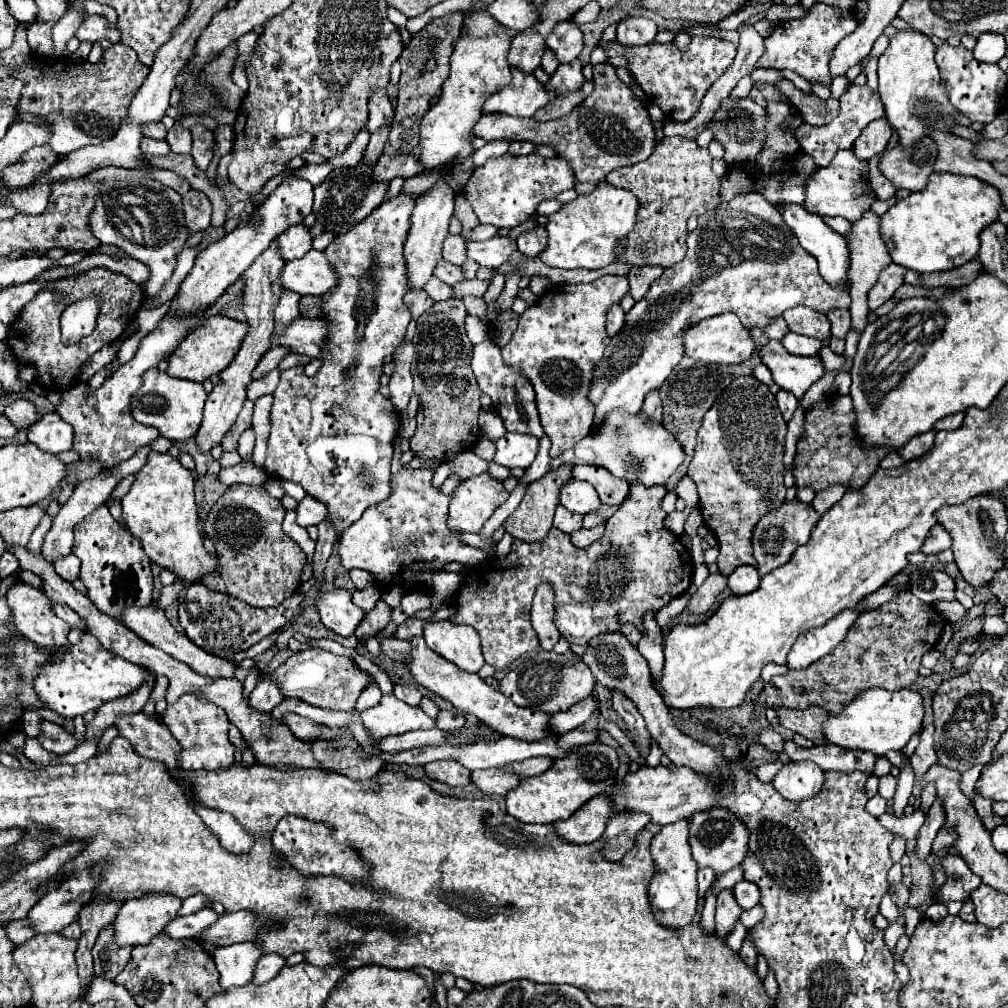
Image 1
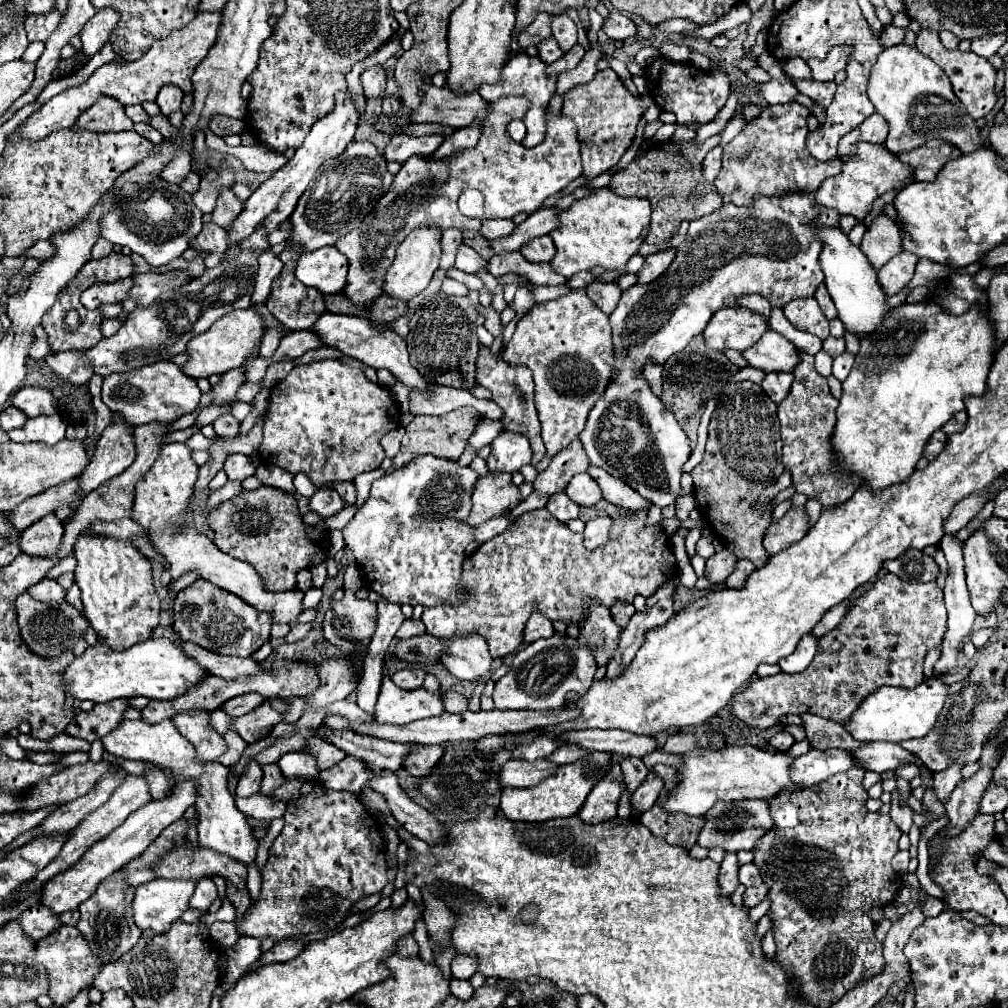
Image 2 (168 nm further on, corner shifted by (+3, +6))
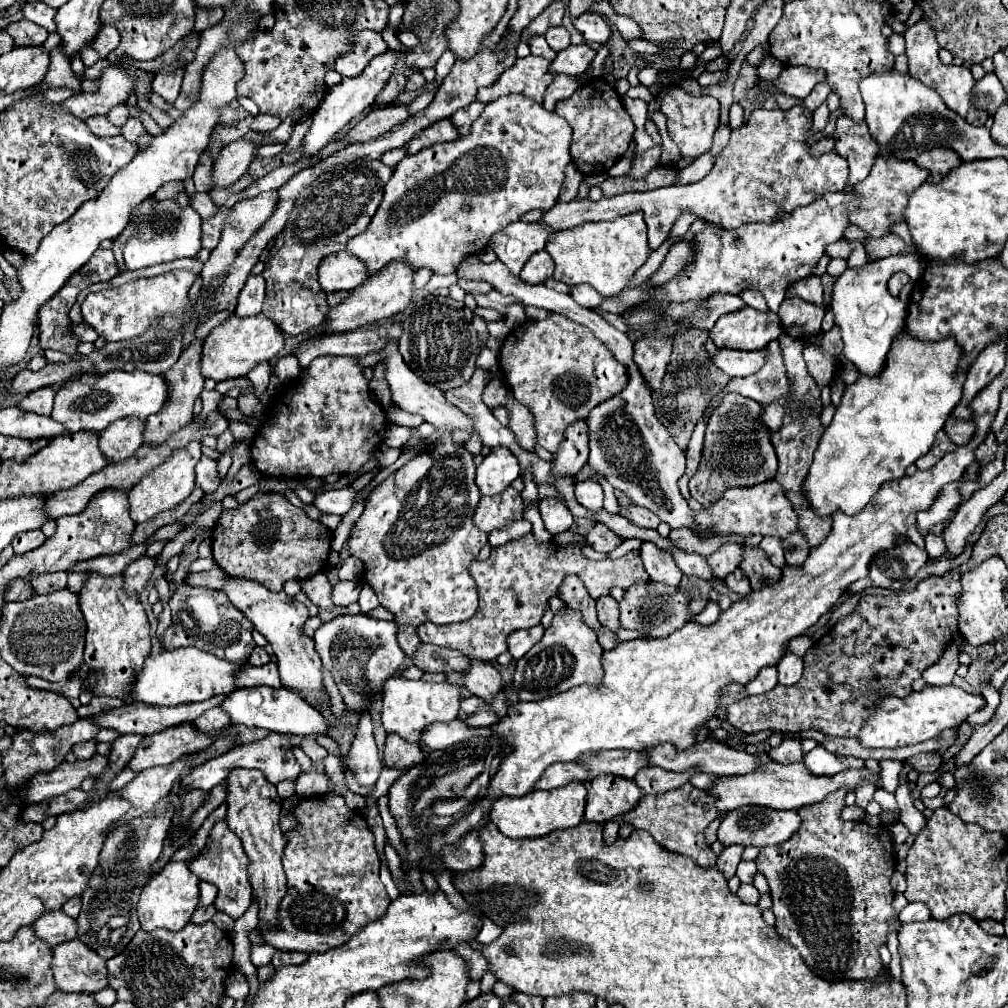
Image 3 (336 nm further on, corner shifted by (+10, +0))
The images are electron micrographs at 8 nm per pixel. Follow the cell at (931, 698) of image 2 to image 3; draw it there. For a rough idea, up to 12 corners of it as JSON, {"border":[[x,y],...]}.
{"border":[[957,686],[885,696],[857,738],[897,748],[939,736],[983,698]]}

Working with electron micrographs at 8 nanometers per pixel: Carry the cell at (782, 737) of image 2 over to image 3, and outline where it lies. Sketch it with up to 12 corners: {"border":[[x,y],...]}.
{"border":[[785,738],[767,752],[781,764],[801,762],[801,740]]}

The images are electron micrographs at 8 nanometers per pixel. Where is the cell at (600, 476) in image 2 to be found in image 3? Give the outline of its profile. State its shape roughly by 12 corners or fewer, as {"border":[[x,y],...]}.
{"border":[[633,504],[619,516],[641,528],[657,528],[661,522],[651,510]]}

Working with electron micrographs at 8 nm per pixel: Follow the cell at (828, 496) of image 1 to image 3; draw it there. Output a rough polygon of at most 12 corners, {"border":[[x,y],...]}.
{"border":[[799,530],[783,540],[785,560],[801,566],[809,554],[807,538]]}

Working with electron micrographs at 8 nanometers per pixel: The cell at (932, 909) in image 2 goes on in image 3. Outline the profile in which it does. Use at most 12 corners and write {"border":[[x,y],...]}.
{"border":[[911,902],[899,912],[899,922],[931,918],[923,902]]}

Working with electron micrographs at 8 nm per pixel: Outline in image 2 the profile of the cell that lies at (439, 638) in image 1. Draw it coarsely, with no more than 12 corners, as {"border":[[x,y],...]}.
{"border":[[478,634],[450,638],[442,664],[464,682],[490,676],[492,656]]}

